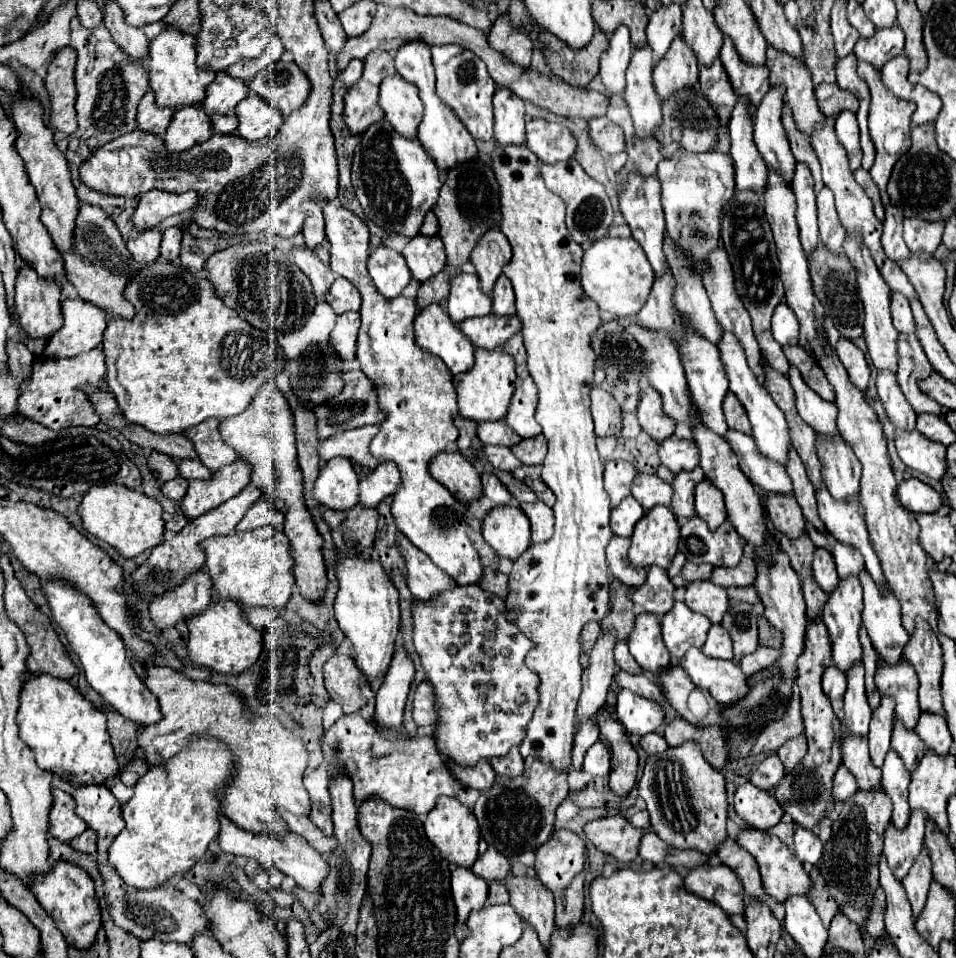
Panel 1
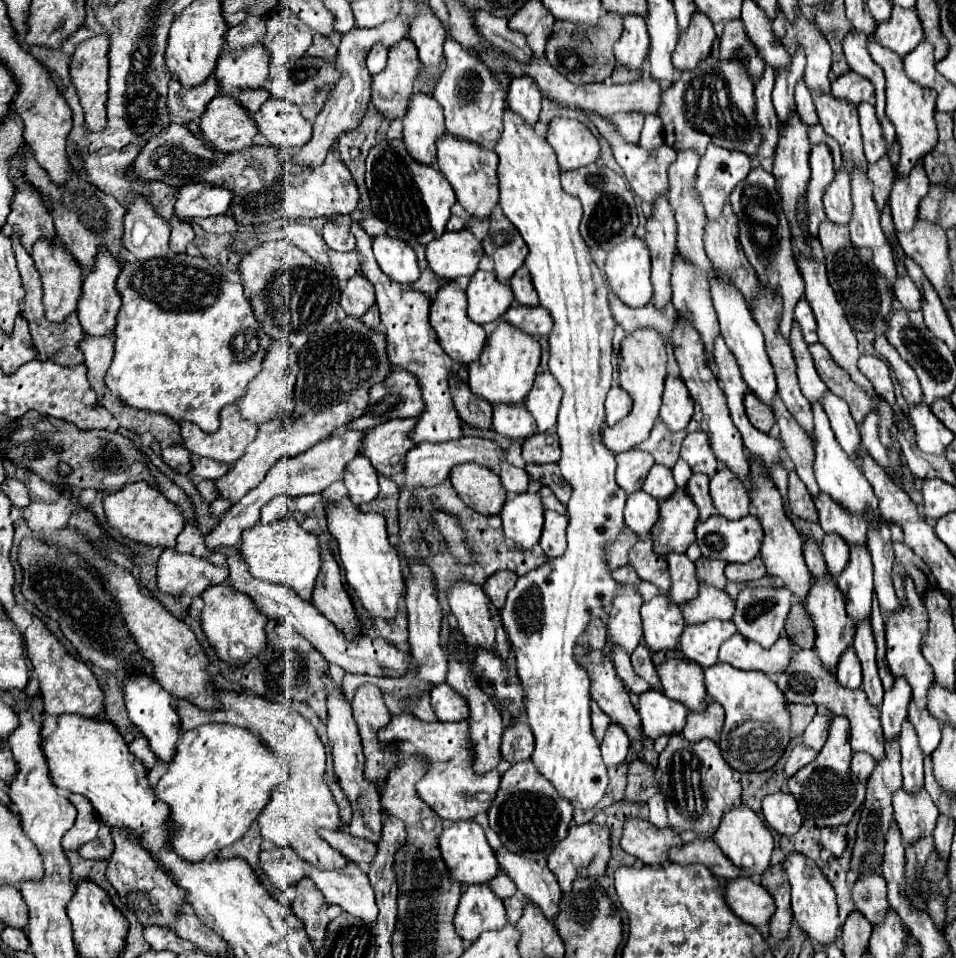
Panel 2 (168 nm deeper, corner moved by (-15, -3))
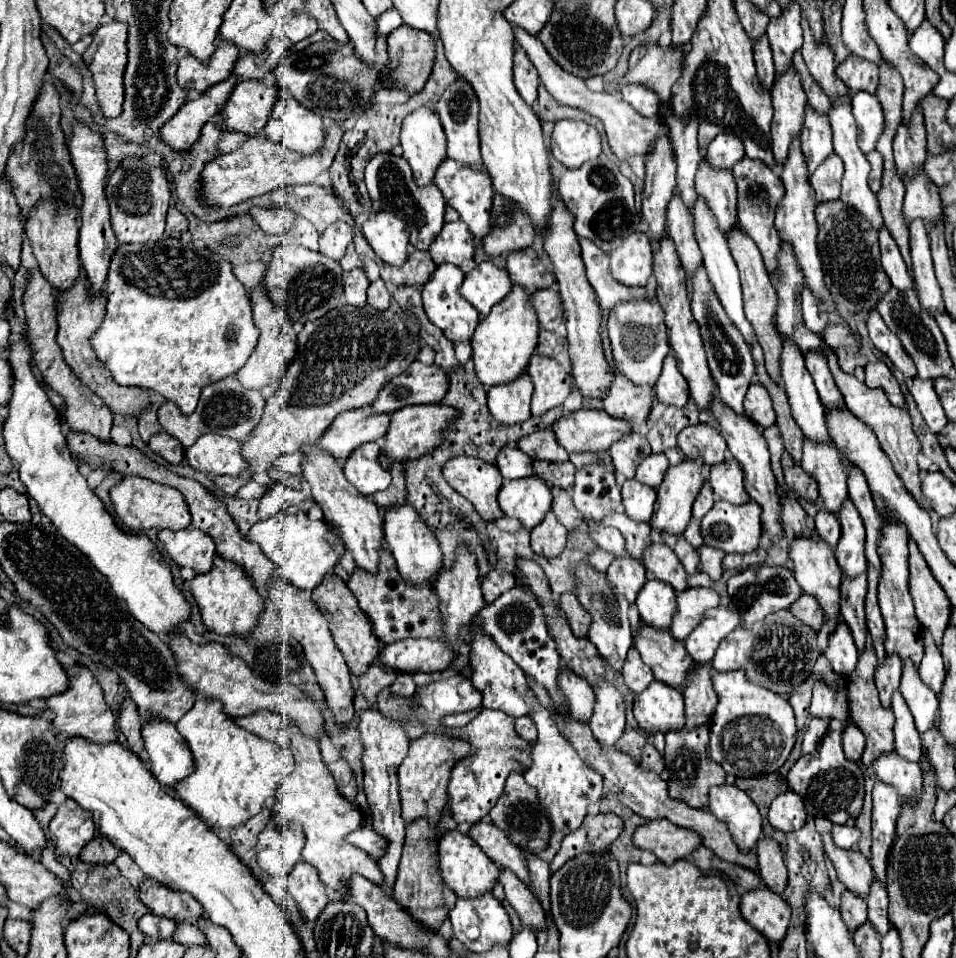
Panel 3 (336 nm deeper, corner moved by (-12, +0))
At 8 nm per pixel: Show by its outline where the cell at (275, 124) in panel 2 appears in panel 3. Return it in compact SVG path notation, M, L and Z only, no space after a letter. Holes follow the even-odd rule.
M283 94L273 106L265 132L269 140L285 144L289 150L299 154L315 154L323 148L325 140L321 116L297 104L297 100L293 100L289 94Z

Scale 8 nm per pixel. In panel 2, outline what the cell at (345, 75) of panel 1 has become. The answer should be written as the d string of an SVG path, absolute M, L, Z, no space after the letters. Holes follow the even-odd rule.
M376 47L368 53L368 71L372 75L380 73L384 67L386 67L386 57L388 57L388 51L384 51L384 47Z

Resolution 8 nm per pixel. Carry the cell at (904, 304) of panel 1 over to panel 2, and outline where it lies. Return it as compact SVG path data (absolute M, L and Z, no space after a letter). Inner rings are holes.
M898 265L898 279L896 279L894 293L896 293L896 299L900 301L900 305L906 311L918 311L922 307L922 293L914 285L914 281L910 279L910 275L906 273L906 267Z

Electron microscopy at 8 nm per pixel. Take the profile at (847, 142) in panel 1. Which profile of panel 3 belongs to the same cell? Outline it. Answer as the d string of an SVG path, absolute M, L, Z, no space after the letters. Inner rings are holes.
M853 94L853 116L859 128L859 148L867 154L875 150L875 142L883 132L883 110L875 94Z

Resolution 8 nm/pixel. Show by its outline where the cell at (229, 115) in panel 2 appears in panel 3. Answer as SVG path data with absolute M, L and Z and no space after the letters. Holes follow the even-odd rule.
M241 80L229 96L227 106L221 110L225 114L221 126L231 132L253 134L259 124L259 130L263 130L281 92L283 88L277 88L277 84L267 86L263 80Z

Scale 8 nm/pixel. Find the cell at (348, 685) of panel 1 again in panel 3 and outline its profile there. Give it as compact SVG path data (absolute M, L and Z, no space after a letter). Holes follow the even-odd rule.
M377 708L365 710L361 714L359 732L361 732L361 740L365 744L365 752L363 752L365 782L363 782L363 788L365 788L365 794L367 794L367 800L371 806L371 814L373 814L373 830L377 830L381 836L385 836L389 840L387 856L383 856L379 860L379 866L385 874L385 888L391 890L395 884L397 866L399 866L401 848L403 848L403 838L405 838L405 822L401 818L401 804L399 804L397 768L403 762L403 758L407 756L409 738L405 736L405 730L397 722L385 718Z

